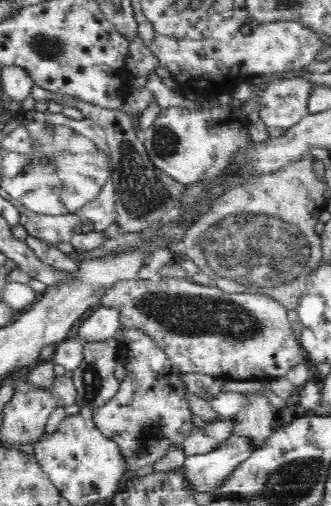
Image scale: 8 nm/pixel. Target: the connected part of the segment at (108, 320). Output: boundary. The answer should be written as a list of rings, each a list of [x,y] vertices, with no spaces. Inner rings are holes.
[[[100,306],[86,319],[77,335],[88,341],[112,339],[122,329],[121,314],[114,308]]]

